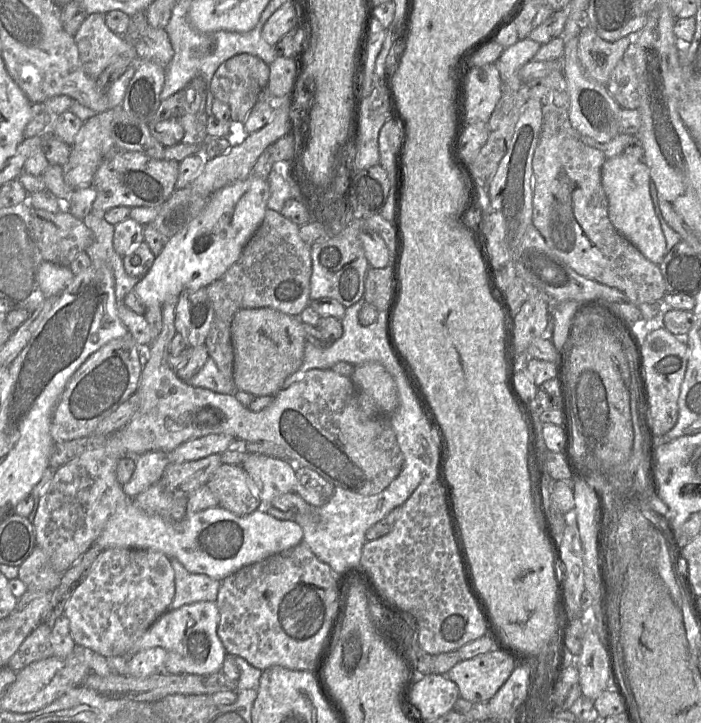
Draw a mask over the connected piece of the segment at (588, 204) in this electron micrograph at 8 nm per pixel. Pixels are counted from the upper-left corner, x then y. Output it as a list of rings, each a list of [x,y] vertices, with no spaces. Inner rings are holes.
[[[544,116],[532,161],[534,189],[532,224],[544,237],[552,252],[576,273],[618,289],[637,306],[661,302],[666,289],[659,266],[645,258],[636,247],[620,235],[609,219],[607,197],[601,181],[601,169],[606,160],[599,149],[568,136],[558,128],[548,128]]]

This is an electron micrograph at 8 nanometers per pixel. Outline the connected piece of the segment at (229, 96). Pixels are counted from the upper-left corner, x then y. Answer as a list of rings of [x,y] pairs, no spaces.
[[[238,54],[224,61],[211,79],[210,90],[214,99],[227,104],[231,110],[230,120],[244,124],[258,96],[266,88],[269,78],[269,65],[250,54]]]

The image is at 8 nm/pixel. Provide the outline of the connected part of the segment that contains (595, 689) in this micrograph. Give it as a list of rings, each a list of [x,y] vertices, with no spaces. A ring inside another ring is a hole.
[[[586,628],[581,652],[575,656],[575,664],[583,695],[594,701],[607,690],[610,678],[605,647],[594,628]]]

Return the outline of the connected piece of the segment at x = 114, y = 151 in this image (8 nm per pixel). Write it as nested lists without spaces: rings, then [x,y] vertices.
[[[113,146],[97,168],[91,186],[97,196],[91,214],[102,216],[111,208],[160,207],[175,191],[179,162],[154,159],[141,152],[128,151]]]

